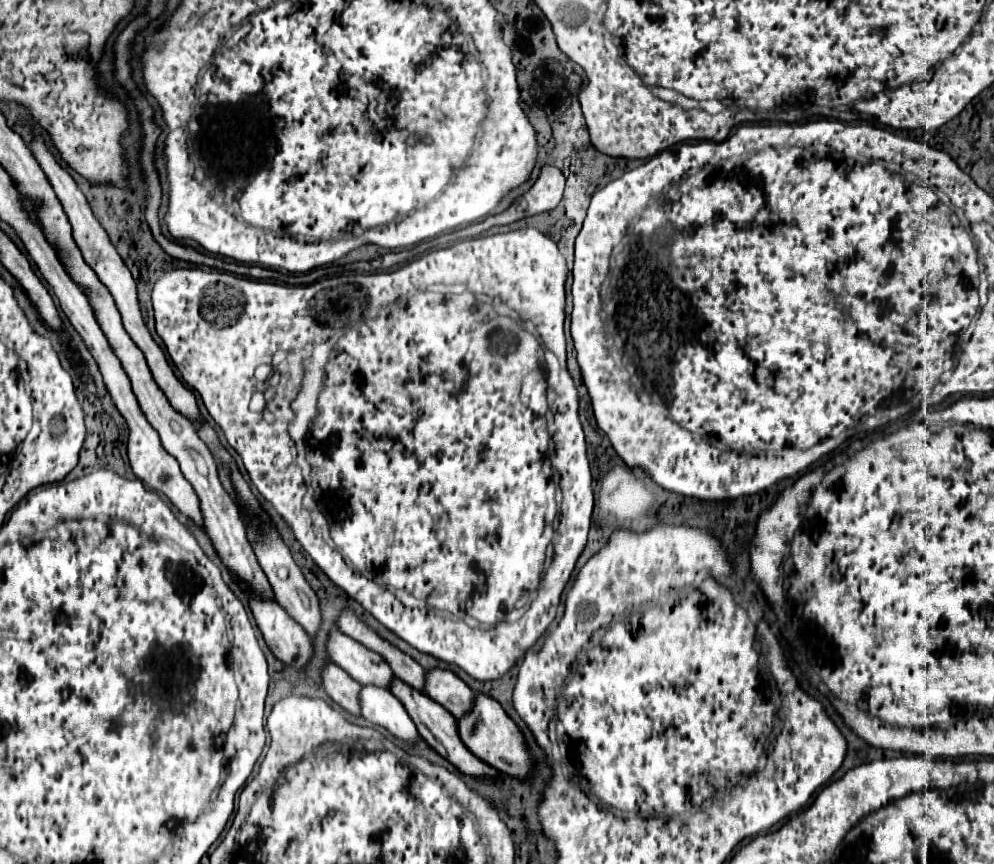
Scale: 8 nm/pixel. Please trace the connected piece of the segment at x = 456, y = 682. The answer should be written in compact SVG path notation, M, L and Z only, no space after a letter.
M428 670L424 694L442 704L456 718L462 718L464 712L472 708L472 700L478 696L450 670Z

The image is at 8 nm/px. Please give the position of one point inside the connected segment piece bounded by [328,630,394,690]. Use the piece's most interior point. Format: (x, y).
(365, 666)

